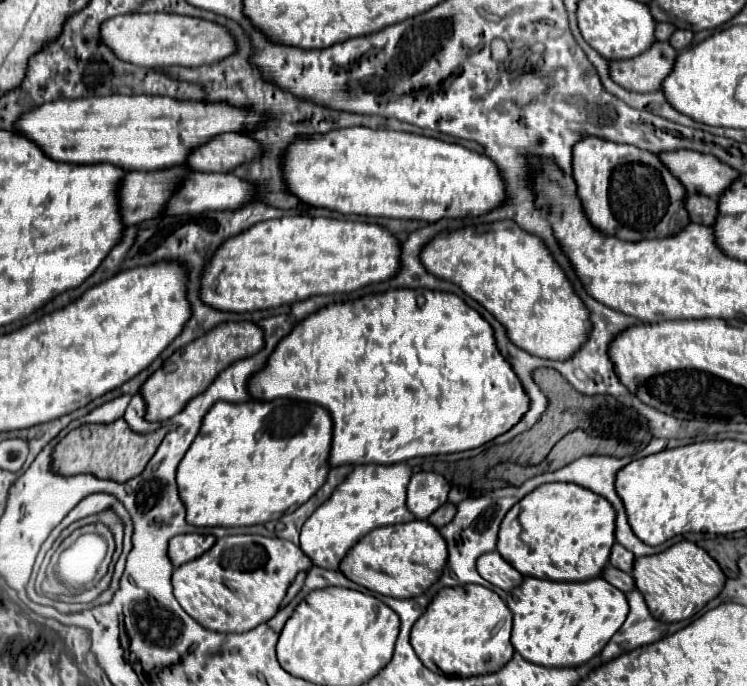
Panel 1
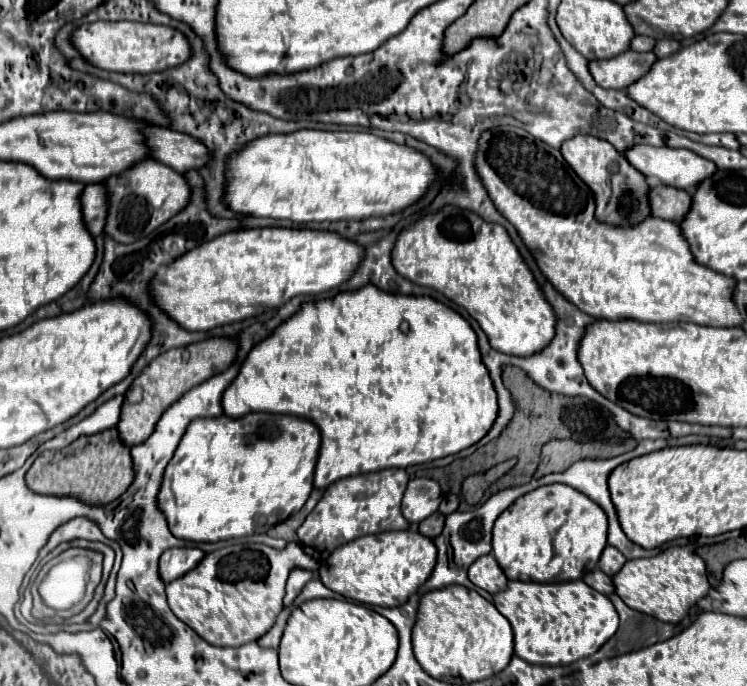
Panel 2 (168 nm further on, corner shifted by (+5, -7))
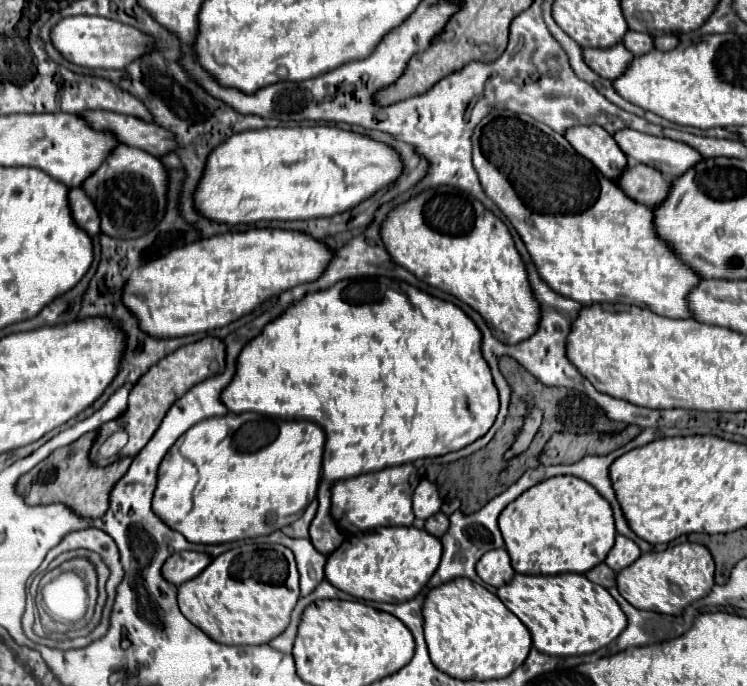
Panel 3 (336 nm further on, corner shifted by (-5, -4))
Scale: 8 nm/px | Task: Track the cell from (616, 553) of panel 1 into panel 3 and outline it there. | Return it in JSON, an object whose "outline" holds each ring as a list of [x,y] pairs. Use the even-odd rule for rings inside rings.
{"outline":[[[616,535],[616,543],[606,557],[606,565],[618,573],[624,567],[632,565],[640,555],[642,555],[642,551],[632,539],[628,539],[624,535]]]}

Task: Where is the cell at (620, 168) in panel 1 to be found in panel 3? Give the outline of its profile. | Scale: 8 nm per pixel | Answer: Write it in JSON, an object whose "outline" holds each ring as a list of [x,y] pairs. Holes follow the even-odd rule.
{"outline":[[[578,125],[566,131],[570,145],[582,157],[588,157],[604,173],[604,177],[614,181],[616,173],[620,173],[620,169],[624,169],[628,163],[614,137],[600,125]]]}

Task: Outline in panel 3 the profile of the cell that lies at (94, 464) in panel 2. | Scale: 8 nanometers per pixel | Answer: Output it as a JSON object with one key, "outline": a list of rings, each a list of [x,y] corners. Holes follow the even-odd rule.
{"outline":[[[84,433],[74,443],[56,449],[44,461],[40,461],[32,471],[24,473],[16,483],[16,493],[26,501],[26,505],[50,505],[62,503],[72,509],[78,517],[96,519],[102,517],[108,509],[108,497],[116,481],[128,471],[132,459],[124,457],[108,467],[94,467],[88,453],[96,433]]]}

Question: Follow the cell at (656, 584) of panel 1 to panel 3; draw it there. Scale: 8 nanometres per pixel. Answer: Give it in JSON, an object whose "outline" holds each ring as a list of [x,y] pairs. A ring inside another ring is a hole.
{"outline":[[[682,543],[660,553],[646,553],[616,577],[620,595],[644,611],[678,615],[686,605],[704,597],[714,585],[714,561],[710,551],[698,543]]]}

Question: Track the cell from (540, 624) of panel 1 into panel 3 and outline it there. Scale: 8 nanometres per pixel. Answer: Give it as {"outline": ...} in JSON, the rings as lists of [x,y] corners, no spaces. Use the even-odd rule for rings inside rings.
{"outline":[[[564,573],[564,575],[514,575],[510,583],[498,587],[496,595],[500,601],[528,627],[532,635],[532,645],[548,655],[570,657],[570,655],[586,655],[592,653],[610,641],[614,641],[626,629],[626,615],[614,601],[614,597],[600,585],[586,579],[580,573]]]}

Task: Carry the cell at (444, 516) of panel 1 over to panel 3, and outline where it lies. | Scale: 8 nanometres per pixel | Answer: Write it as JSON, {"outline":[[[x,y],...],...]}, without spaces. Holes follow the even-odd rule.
{"outline":[[[436,513],[430,519],[426,519],[426,527],[424,529],[434,537],[442,537],[448,531],[448,517],[444,513]]]}

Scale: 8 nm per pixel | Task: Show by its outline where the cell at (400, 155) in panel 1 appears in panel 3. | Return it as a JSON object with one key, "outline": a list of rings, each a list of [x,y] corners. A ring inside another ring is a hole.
{"outline":[[[274,127],[244,131],[228,137],[206,159],[202,179],[194,191],[196,211],[216,223],[256,223],[332,217],[356,207],[402,173],[402,161],[394,149],[364,135],[338,127]]]}

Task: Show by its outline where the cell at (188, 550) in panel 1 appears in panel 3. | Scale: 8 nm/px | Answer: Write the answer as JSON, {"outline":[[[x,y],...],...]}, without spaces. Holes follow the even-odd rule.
{"outline":[[[180,551],[166,559],[162,565],[162,577],[172,585],[182,585],[188,579],[194,579],[198,573],[206,569],[212,559],[206,553],[196,551]]]}

